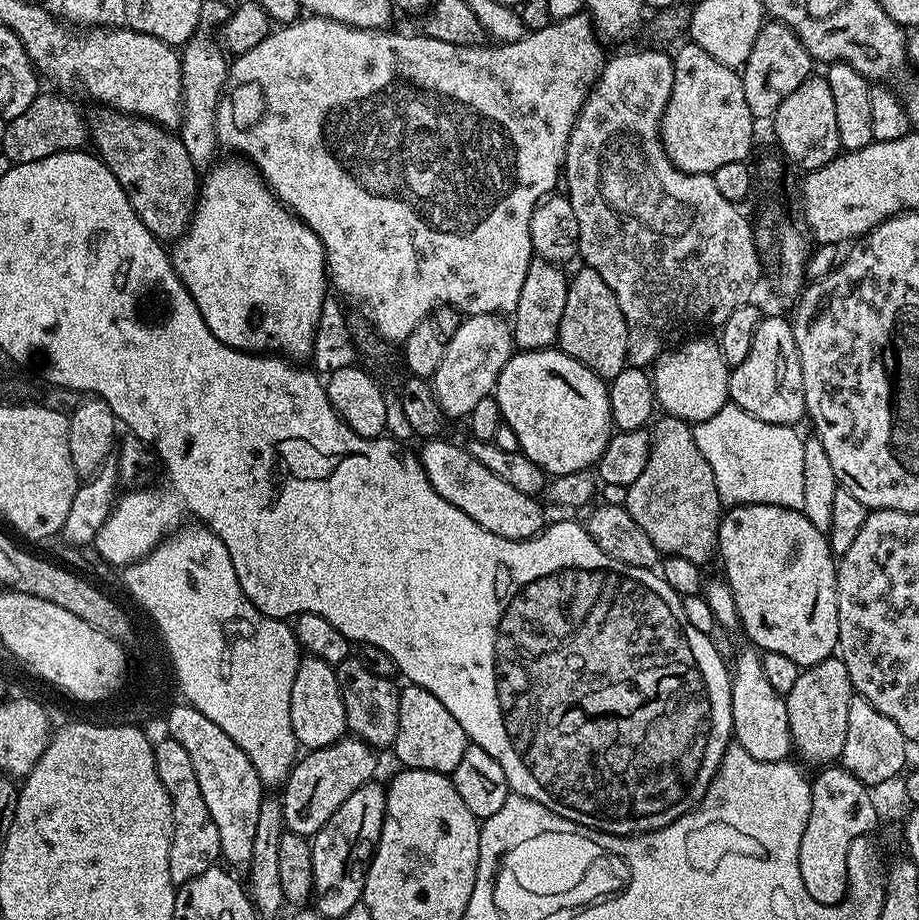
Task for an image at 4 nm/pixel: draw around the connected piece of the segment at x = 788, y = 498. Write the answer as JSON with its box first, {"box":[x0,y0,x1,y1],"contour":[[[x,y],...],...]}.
{"box":[692,402,805,510],"contour":[[[731,402],[724,404],[722,410],[714,414],[714,418],[698,422],[692,433],[698,442],[698,450],[702,450],[702,458],[706,458],[706,462],[710,462],[710,470],[714,470],[714,486],[718,486],[721,505],[769,504],[799,510],[804,497],[802,452],[805,437],[799,436],[796,431],[791,424],[762,422],[762,418],[754,418],[754,414]]]}

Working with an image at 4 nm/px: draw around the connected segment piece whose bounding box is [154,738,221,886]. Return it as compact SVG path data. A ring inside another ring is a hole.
M171 738L156 740L154 744L154 767L158 769L158 778L166 786L166 794L172 803L172 841L170 842L170 878L179 886L198 878L202 870L217 867L221 859L218 842L218 826L210 818L210 810L202 798L198 787L198 777L194 775L194 765L184 747Z

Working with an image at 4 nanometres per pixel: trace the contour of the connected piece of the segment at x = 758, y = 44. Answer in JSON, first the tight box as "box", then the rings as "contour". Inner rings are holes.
{"box":[740,19,814,121],"contour":[[[769,19],[762,26],[762,30],[758,30],[754,50],[750,50],[750,58],[746,58],[740,72],[742,90],[746,94],[746,106],[750,106],[753,120],[771,121],[778,106],[782,106],[782,102],[813,75],[812,67],[814,67],[812,56],[806,50],[806,46],[802,46],[795,30],[781,24],[779,20]]]}

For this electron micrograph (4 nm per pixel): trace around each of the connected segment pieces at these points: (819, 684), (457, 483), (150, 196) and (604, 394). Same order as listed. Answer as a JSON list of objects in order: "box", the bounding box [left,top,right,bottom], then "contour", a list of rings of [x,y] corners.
[{"box":[786,658,854,766],"contour":[[[829,658],[801,671],[798,682],[794,682],[794,690],[786,697],[788,701],[788,717],[790,718],[790,734],[792,747],[804,760],[815,766],[828,766],[839,761],[842,746],[846,746],[846,721],[850,714],[854,689],[850,682],[850,674],[846,674],[846,666],[838,658]]]},{"box":[418,439,546,540],"contour":[[[425,439],[418,451],[418,459],[422,470],[426,470],[430,486],[434,486],[434,490],[438,490],[446,502],[462,510],[462,514],[474,518],[482,530],[490,530],[490,534],[498,534],[507,540],[531,540],[544,531],[546,519],[537,497],[522,494],[522,490],[514,490],[514,486],[502,482],[498,474],[486,470],[478,458],[471,456],[467,447],[460,445],[459,448],[444,439]]]},{"box":[89,108,200,241],"contour":[[[105,108],[98,111],[89,121],[95,153],[117,178],[143,225],[161,241],[179,239],[196,211],[200,185],[199,173],[179,135],[140,116]]]},{"box":[494,347,614,477],"contour":[[[559,347],[543,348],[542,350],[534,350],[533,352],[513,351],[512,357],[506,362],[506,366],[502,366],[502,374],[498,374],[498,382],[494,389],[494,395],[503,423],[510,431],[516,435],[514,441],[515,447],[526,454],[526,458],[530,458],[530,462],[534,462],[534,466],[538,466],[549,477],[561,476],[562,474],[574,474],[583,468],[591,469],[593,465],[599,461],[604,455],[608,439],[614,435],[614,425],[612,423],[612,415],[610,414],[610,398],[608,397],[608,384],[595,376],[588,367],[582,362],[578,362],[574,358],[570,358],[565,352],[560,351]]]}]

